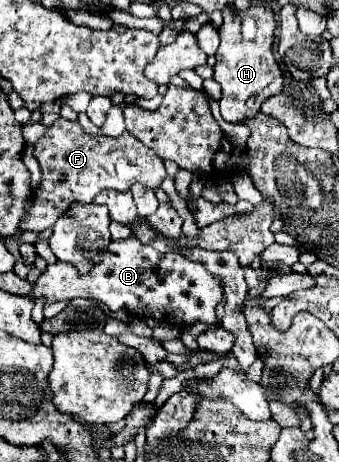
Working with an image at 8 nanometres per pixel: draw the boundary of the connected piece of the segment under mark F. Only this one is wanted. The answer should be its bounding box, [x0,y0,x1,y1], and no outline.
[19,118,167,232]

